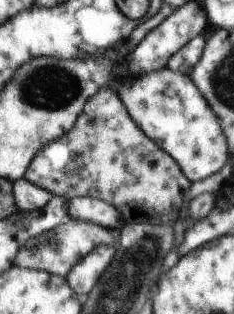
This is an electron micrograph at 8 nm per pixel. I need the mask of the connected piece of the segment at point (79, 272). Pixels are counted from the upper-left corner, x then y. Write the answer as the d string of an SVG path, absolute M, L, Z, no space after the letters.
M116 245L98 246L92 253L82 258L66 275L65 278L76 289L79 297L85 298L92 291L98 277L102 277L102 273L114 259L116 250Z

